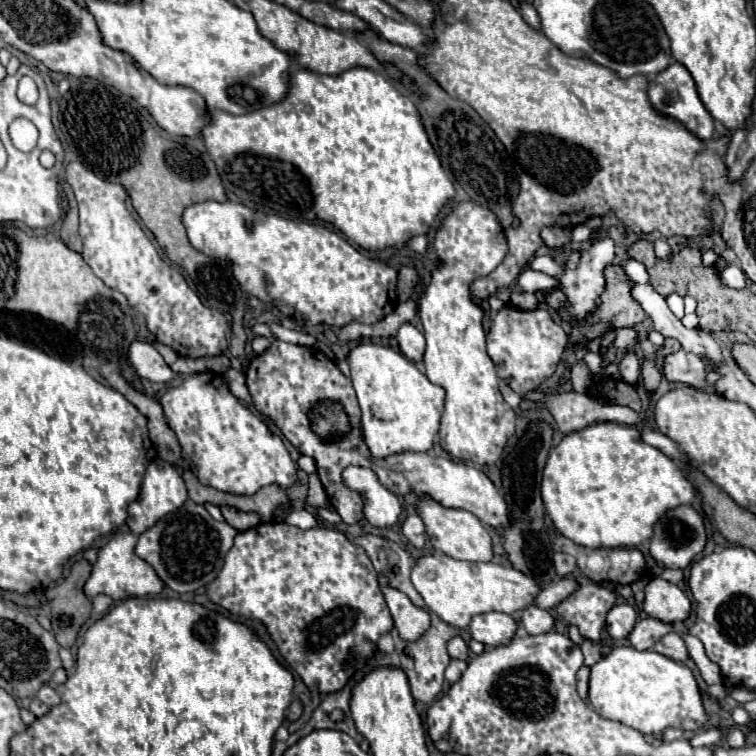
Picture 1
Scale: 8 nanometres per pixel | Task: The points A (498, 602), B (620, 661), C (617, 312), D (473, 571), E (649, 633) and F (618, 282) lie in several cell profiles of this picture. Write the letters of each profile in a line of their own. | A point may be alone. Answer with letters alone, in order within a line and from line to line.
A D
B
C F
E

